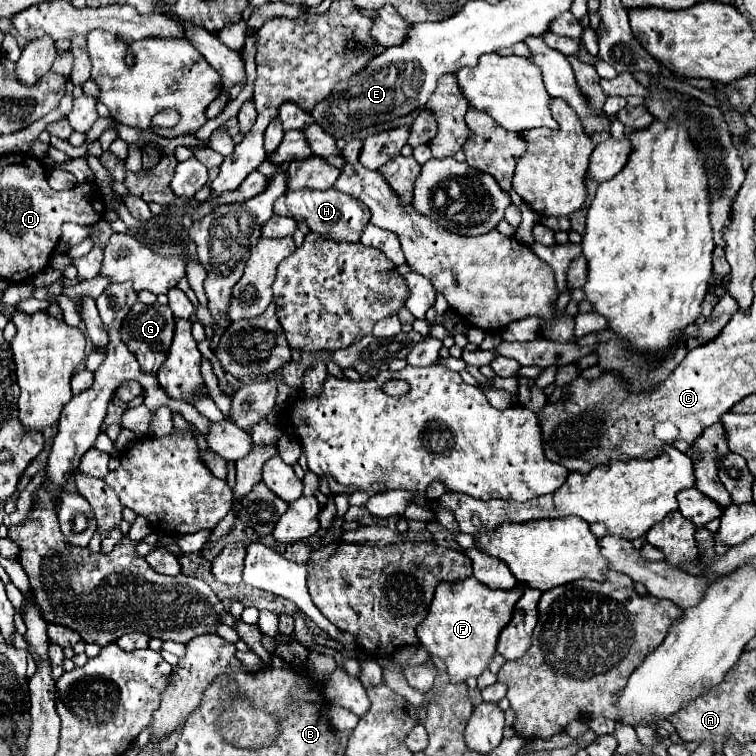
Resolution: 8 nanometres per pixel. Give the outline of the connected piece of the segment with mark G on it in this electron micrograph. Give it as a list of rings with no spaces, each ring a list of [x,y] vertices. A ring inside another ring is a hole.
[[[135,303],[129,311],[129,315],[125,317],[125,323],[121,325],[121,341],[137,357],[141,371],[155,375],[159,371],[161,363],[165,361],[167,353],[169,353],[169,347],[171,347],[171,341],[173,341],[173,329],[175,329],[173,311],[169,309],[169,305]]]

